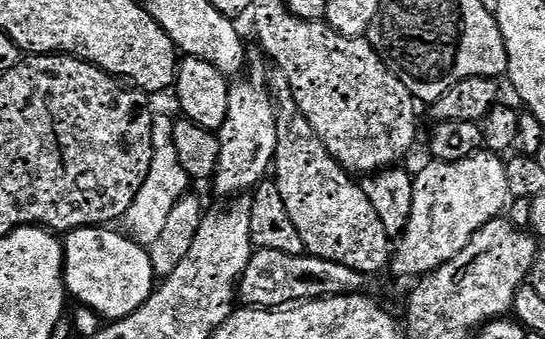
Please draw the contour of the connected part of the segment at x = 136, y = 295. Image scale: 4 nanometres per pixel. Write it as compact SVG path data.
M110 226L71 228L64 236L67 293L73 299L75 296L81 307L96 310L110 322L140 310L156 287L149 251L129 235L114 230Z

